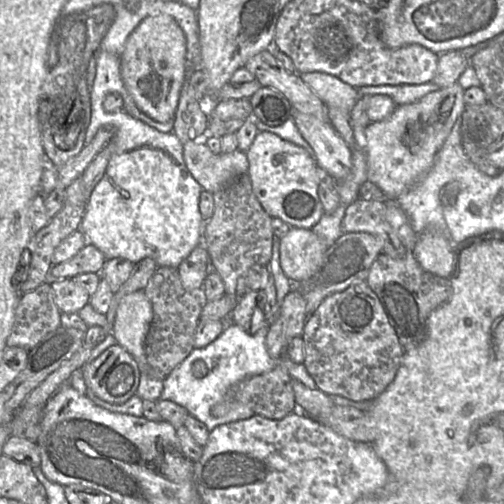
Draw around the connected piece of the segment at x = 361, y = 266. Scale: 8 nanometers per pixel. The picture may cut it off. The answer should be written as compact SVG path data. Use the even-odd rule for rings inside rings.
M345 233L342 234L336 242L328 248L323 261L316 273L309 279L300 283L293 283L293 290L299 292L306 301L306 310L308 315L312 315L320 306L322 301L329 295L342 292L352 284L365 280L371 265L376 258L382 254L383 240L377 236L368 233Z

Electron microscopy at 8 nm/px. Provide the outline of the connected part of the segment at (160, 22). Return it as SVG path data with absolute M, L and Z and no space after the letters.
M167 14L148 16L129 35L120 57L120 74L126 90L138 109L157 122L174 121L179 95L186 80L186 37L177 22Z

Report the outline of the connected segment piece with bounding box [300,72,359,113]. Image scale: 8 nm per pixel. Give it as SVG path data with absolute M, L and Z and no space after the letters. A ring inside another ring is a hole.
M308 72L300 74L300 77L326 107L336 107L350 113L359 99L356 88L331 74Z

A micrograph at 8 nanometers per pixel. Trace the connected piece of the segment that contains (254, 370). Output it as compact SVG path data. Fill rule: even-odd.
M228 322L218 338L205 347L194 348L184 361L164 378L160 399L171 400L186 408L189 414L203 422L210 432L221 424L248 419L255 415L252 409L237 401L226 401L231 386L247 377L259 375L272 370L275 366L280 366L295 380L301 381L310 389L316 389L316 382L304 363L295 363L286 355L276 361L270 357L266 347L269 328L270 324L266 322L257 333L249 334L238 324ZM197 360L203 361L207 366L208 373L202 378L197 378L192 373L192 364Z

